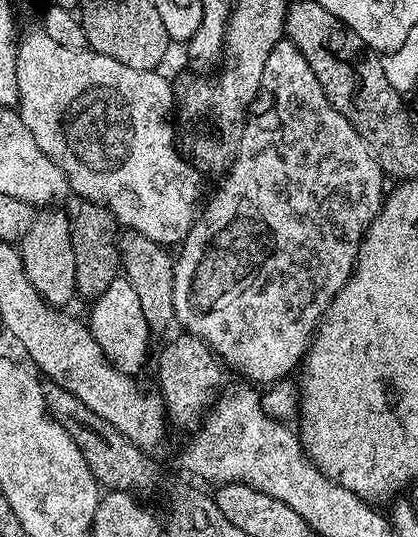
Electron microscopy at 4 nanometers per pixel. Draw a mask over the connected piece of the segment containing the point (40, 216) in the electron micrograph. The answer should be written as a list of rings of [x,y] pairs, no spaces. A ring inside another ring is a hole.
[[[42,209],[37,212],[30,231],[20,240],[22,264],[28,281],[51,307],[65,308],[70,298],[75,298],[75,262],[72,249],[71,224],[62,218],[59,209]]]

